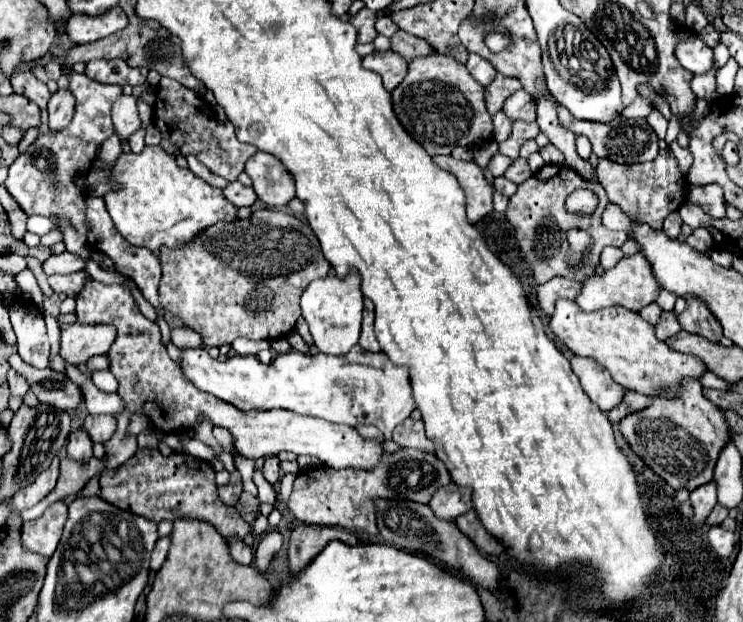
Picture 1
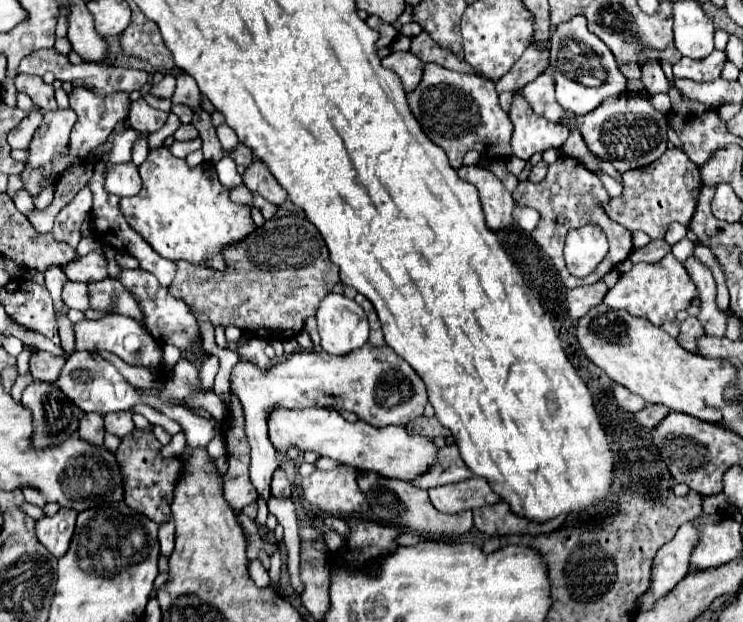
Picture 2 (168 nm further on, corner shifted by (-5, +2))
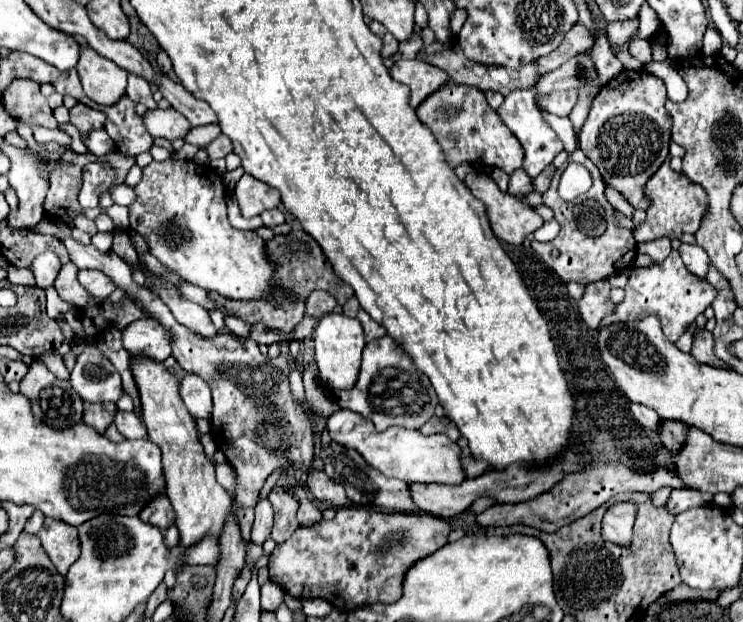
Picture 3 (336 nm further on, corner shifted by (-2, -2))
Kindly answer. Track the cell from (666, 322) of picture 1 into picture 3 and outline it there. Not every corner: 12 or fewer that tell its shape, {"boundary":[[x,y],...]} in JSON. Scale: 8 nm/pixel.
{"boundary":[[695,329],[691,355],[711,367],[727,367],[713,353],[713,335]]}

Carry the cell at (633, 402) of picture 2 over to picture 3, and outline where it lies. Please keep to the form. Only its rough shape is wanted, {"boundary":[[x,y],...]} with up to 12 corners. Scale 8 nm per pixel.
{"boundary":[[631,403],[631,413],[639,425],[657,431],[661,417],[653,409]]}

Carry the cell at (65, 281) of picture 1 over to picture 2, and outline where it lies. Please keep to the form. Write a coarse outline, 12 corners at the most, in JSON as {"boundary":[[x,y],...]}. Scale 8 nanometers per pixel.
{"boundary":[[50,265],[44,283],[52,295],[56,315],[62,313],[62,285],[66,283],[62,267]]}

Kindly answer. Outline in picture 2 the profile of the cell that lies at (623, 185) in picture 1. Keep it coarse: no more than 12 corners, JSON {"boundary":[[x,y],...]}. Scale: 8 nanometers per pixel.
{"boundary":[[678,149],[622,175],[606,215],[662,239],[690,227],[700,169]]}

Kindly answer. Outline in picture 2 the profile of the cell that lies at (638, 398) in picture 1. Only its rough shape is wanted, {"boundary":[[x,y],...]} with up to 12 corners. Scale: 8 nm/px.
{"boundary":[[664,405],[634,413],[636,423],[654,429],[670,413]]}

